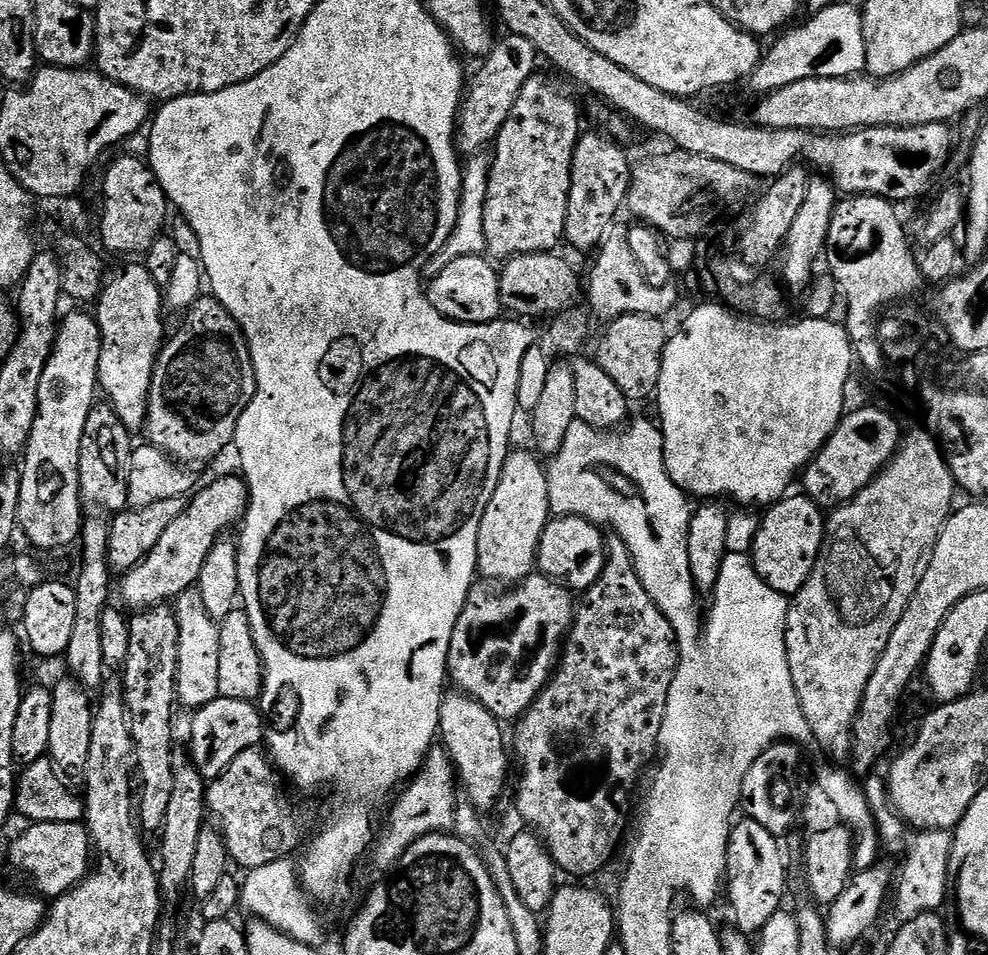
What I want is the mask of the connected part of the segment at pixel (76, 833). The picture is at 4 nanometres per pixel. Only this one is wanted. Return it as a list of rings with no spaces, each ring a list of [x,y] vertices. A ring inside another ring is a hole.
[[[42,822],[29,823],[27,827],[28,829],[13,842],[8,856],[22,871],[29,872],[36,879],[37,886],[41,888],[39,891],[45,897],[64,896],[84,881],[90,871],[90,837],[83,823]]]

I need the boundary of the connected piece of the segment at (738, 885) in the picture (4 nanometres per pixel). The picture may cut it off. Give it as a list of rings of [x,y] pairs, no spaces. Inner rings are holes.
[[[740,818],[735,821],[732,825],[732,833],[728,835],[728,871],[727,875],[730,879],[726,884],[726,900],[732,903],[732,914],[736,918],[734,920],[735,927],[743,930],[749,938],[755,937],[761,930],[764,929],[766,924],[770,922],[770,918],[774,918],[774,914],[778,911],[781,911],[785,907],[784,904],[784,891],[788,888],[788,868],[784,865],[784,852],[780,849],[781,841],[774,834],[770,834],[770,830],[766,830],[766,826],[758,826],[758,822],[749,820],[747,818]]]

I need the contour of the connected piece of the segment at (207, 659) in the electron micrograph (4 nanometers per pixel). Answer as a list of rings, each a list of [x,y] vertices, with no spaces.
[[[188,589],[177,597],[176,617],[179,620],[179,674],[176,694],[179,703],[195,710],[208,705],[219,696],[220,627],[211,618],[199,589]]]

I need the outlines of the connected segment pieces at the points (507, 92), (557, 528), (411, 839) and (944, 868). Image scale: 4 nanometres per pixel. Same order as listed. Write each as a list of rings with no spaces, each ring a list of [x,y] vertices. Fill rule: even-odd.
[[[511,34],[497,39],[492,52],[488,56],[483,57],[480,69],[476,72],[476,77],[471,77],[470,83],[467,85],[464,93],[463,101],[460,105],[460,115],[458,117],[458,131],[456,134],[456,147],[465,157],[471,158],[485,151],[484,147],[491,145],[495,141],[496,136],[502,130],[502,126],[506,122],[506,118],[510,118],[510,110],[514,110],[514,102],[518,102],[518,94],[522,94],[522,86],[530,77],[537,75],[536,60],[538,61],[538,53],[534,42],[521,36],[513,36]]]
[[[558,516],[549,519],[544,527],[544,533],[540,539],[540,545],[536,551],[536,563],[543,575],[552,577],[553,580],[563,582],[569,589],[587,590],[589,586],[602,574],[604,558],[606,555],[606,536],[601,529],[590,520],[583,520],[581,516]]]
[[[433,746],[424,757],[424,767],[395,797],[396,805],[392,808],[388,829],[381,836],[379,833],[374,844],[374,851],[369,853],[368,863],[370,862],[371,868],[378,869],[380,860],[399,862],[406,854],[406,850],[410,850],[410,846],[414,846],[414,842],[418,842],[423,836],[429,836],[435,832],[448,832],[455,822],[458,805],[456,784],[458,788],[458,773],[452,764],[452,759],[448,757],[448,752],[442,746]]]
[[[946,830],[917,831],[916,841],[907,845],[908,858],[904,862],[904,870],[898,876],[895,889],[896,916],[900,924],[918,918],[918,914],[926,914],[929,910],[943,909],[944,899],[950,896],[950,873],[954,868],[952,859],[952,832]]]

